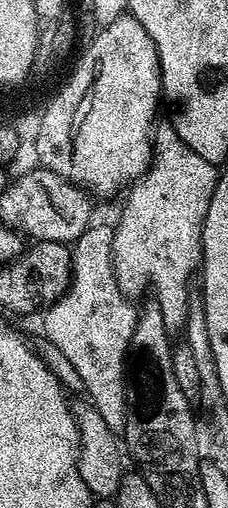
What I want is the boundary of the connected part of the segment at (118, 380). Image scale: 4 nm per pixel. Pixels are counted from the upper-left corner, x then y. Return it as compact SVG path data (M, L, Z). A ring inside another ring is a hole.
M109 224L88 226L88 229L78 237L71 247L71 281L66 292L55 302L52 302L45 315L43 335L51 343L56 344L66 356L69 363L76 368L81 376L84 392L89 395L90 404L105 420L107 427L116 433L122 432L127 418L127 396L124 391L124 375L128 345L133 335L138 317L134 304L127 298L117 285L117 279L112 267L112 235L114 228Z

